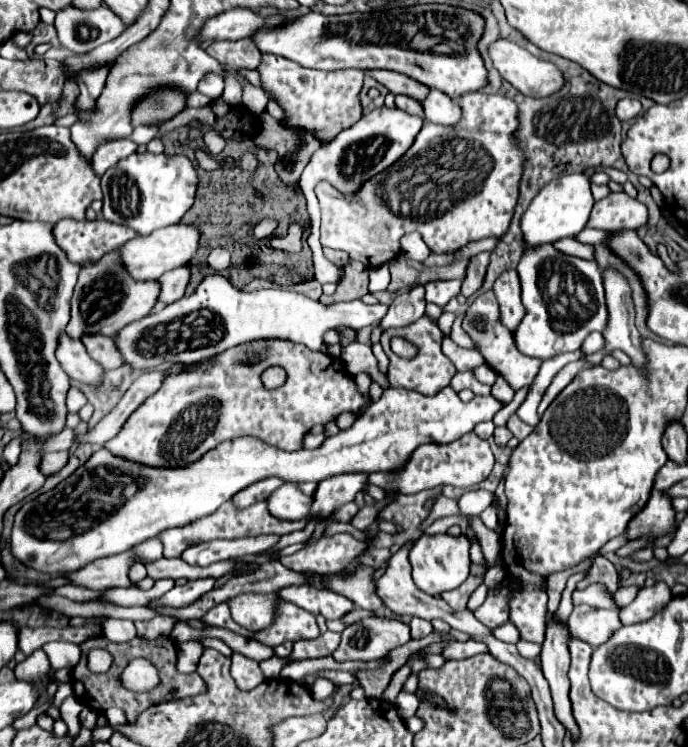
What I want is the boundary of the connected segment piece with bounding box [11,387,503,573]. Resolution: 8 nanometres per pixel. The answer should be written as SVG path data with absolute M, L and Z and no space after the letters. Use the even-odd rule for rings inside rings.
M389 387L349 429L327 437L313 451L287 453L255 437L239 437L221 443L197 463L161 469L131 463L99 449L55 489L21 505L11 529L11 553L21 565L39 573L77 571L99 557L123 553L165 529L207 517L237 491L267 477L281 477L289 483L319 483L341 473L395 473L403 469L419 445L451 443L473 431L477 423L493 419L501 407L491 395L463 403L451 387L433 397Z

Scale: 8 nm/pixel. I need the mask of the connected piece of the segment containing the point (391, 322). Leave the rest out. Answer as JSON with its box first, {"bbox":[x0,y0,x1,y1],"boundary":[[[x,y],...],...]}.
{"bbox":[381,289,425,329],"boundary":[[[409,289],[405,295],[397,295],[381,321],[381,329],[403,327],[415,323],[425,313],[425,289]]]}

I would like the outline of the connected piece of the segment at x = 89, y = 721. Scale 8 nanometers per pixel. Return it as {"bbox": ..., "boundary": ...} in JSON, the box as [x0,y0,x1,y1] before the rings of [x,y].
{"bbox":[79,707,97,729],"boundary":[[[85,707],[81,713],[79,713],[79,721],[81,721],[81,727],[83,725],[87,725],[89,729],[93,729],[95,727],[95,723],[97,723],[97,711],[95,709],[91,709],[91,707]]]}

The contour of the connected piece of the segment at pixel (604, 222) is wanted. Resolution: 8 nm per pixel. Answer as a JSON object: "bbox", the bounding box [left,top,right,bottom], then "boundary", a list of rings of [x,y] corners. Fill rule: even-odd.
{"bbox":[587,193,647,231],"boundary":[[[609,193],[605,199],[595,203],[587,227],[605,231],[637,229],[647,223],[647,207],[627,193]]]}

